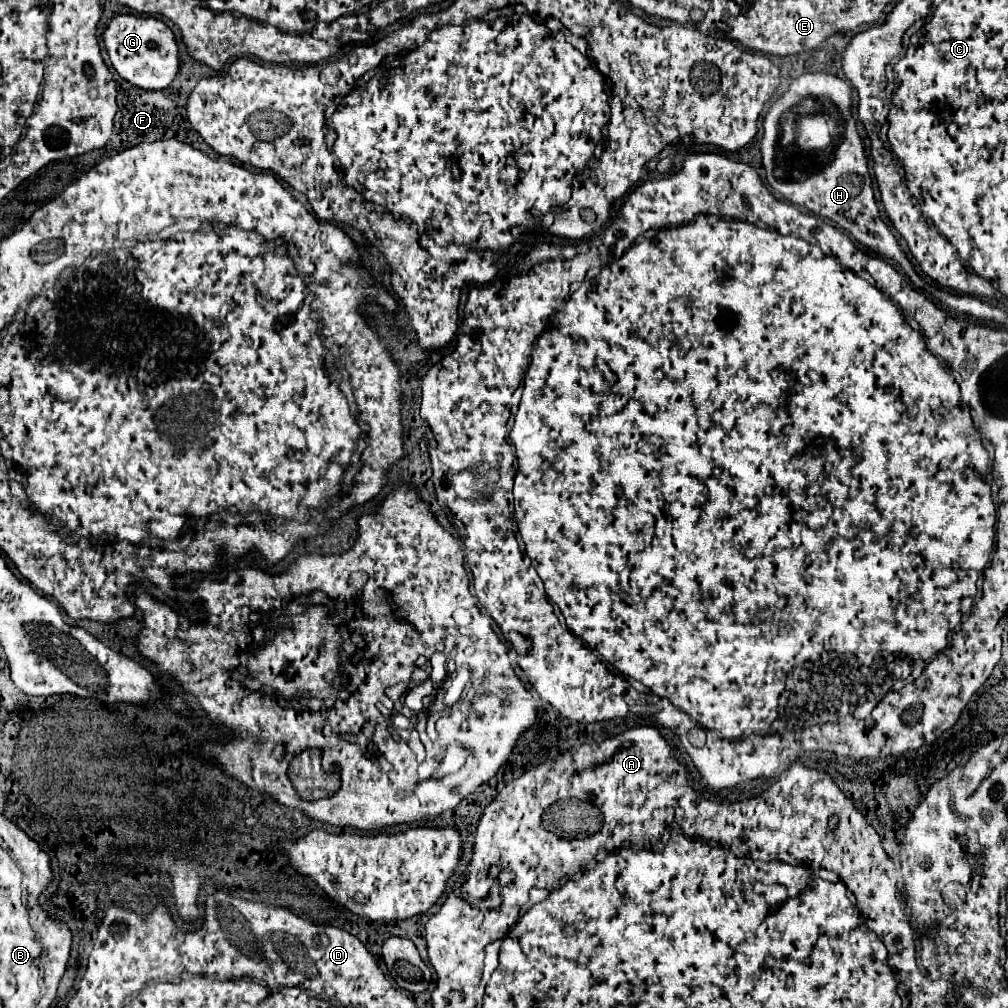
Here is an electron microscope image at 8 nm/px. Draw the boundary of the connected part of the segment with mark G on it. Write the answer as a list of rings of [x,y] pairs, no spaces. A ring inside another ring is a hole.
[[[115,14],[105,30],[105,46],[117,74],[143,90],[167,90],[179,72],[179,46],[173,30],[157,18]]]

